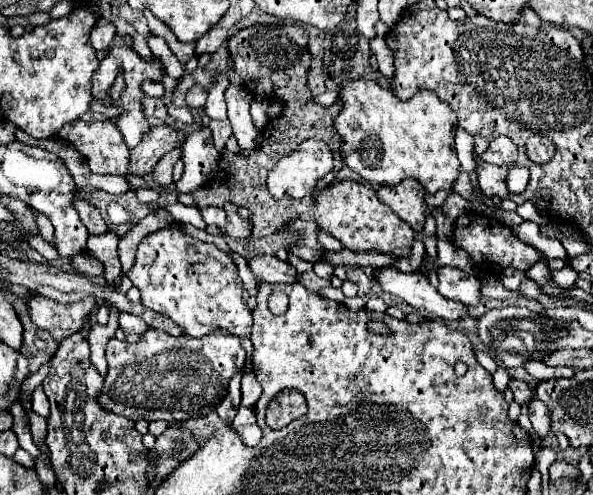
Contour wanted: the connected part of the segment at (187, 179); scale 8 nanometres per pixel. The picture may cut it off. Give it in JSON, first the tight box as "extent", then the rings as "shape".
{"extent":[175,129,219,193],"shape":[[[199,129],[191,133],[183,143],[183,175],[175,183],[177,193],[191,193],[211,179],[217,169],[219,151],[215,149],[213,135],[209,129]]]}

